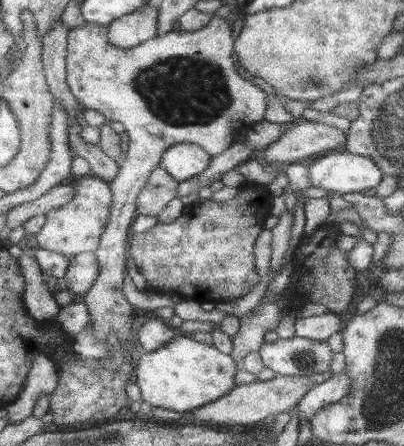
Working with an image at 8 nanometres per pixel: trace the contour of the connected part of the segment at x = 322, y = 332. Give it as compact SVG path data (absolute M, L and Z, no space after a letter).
M324 313L303 317L295 321L295 335L312 339L312 341L327 342L336 332L340 332L342 318L336 313Z

